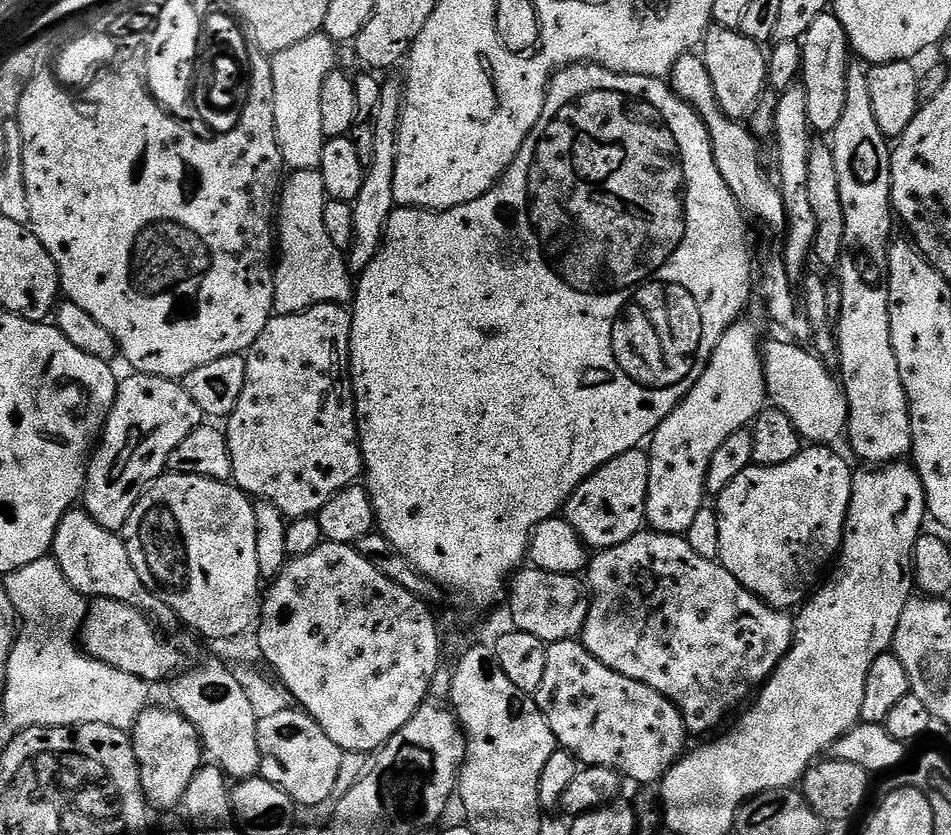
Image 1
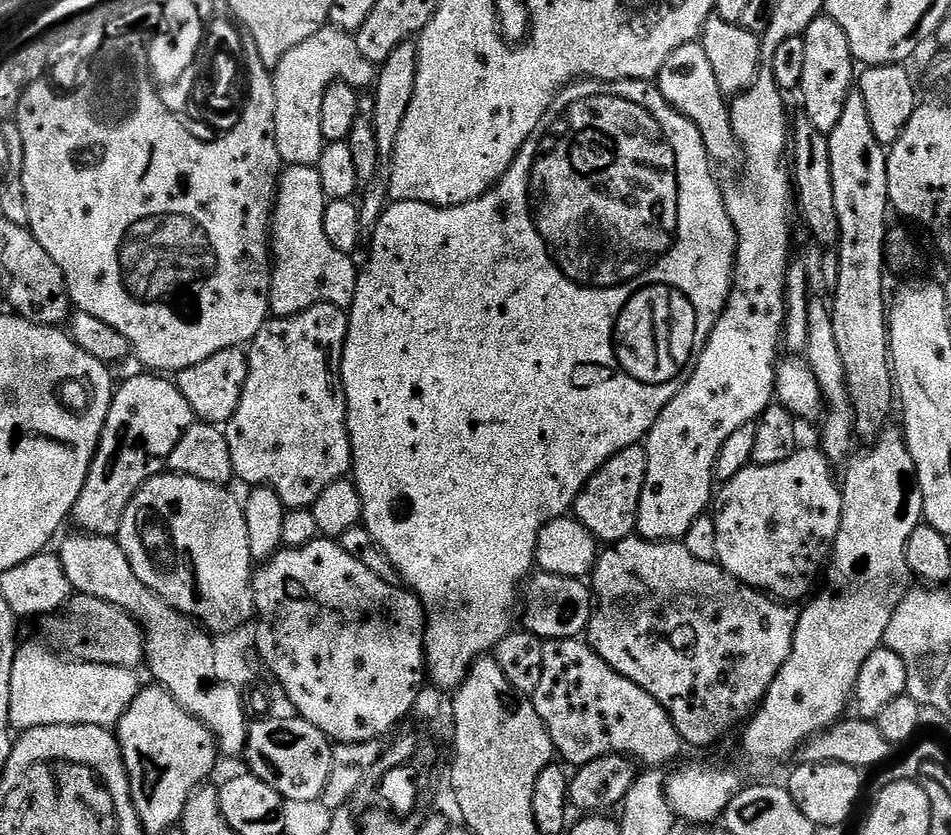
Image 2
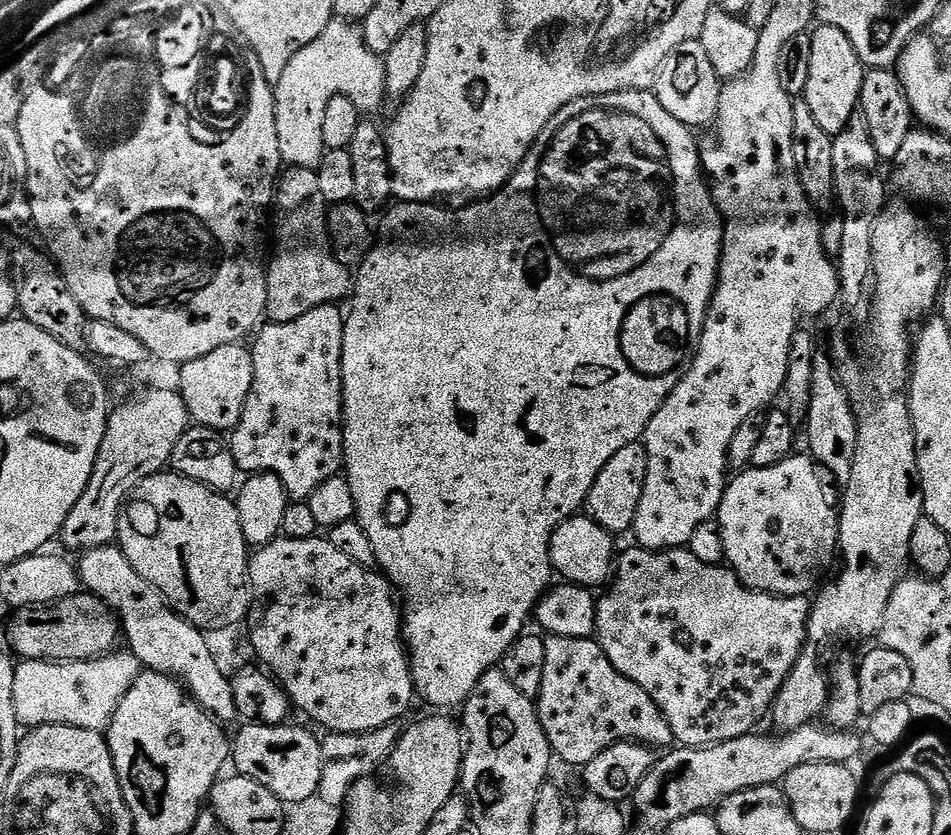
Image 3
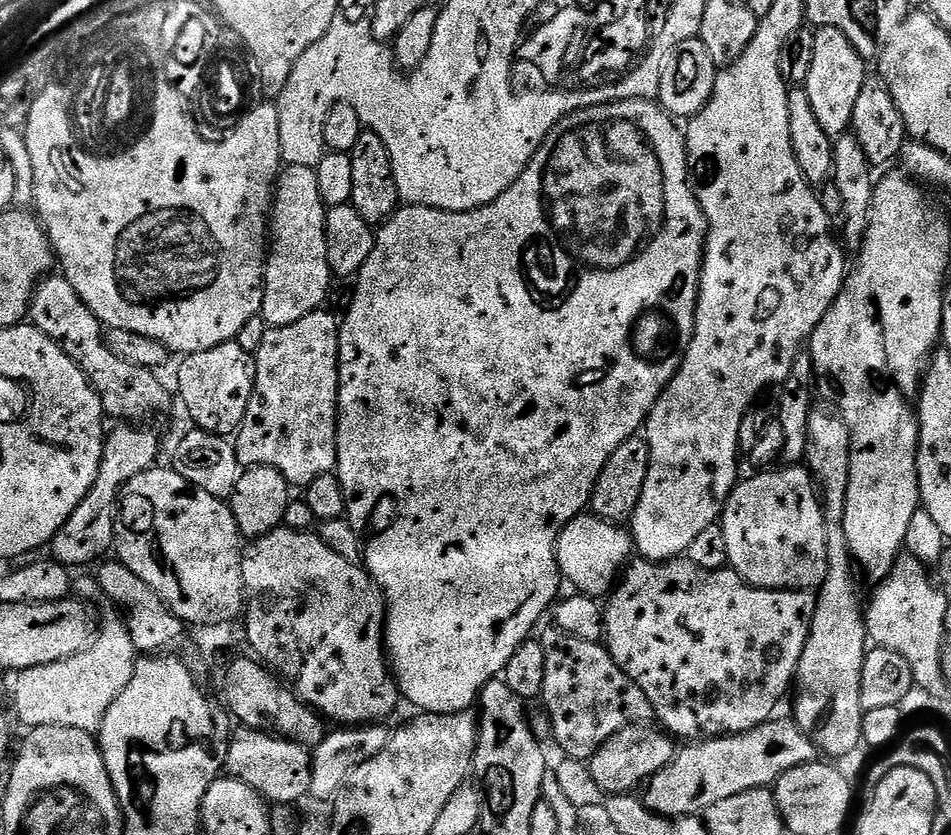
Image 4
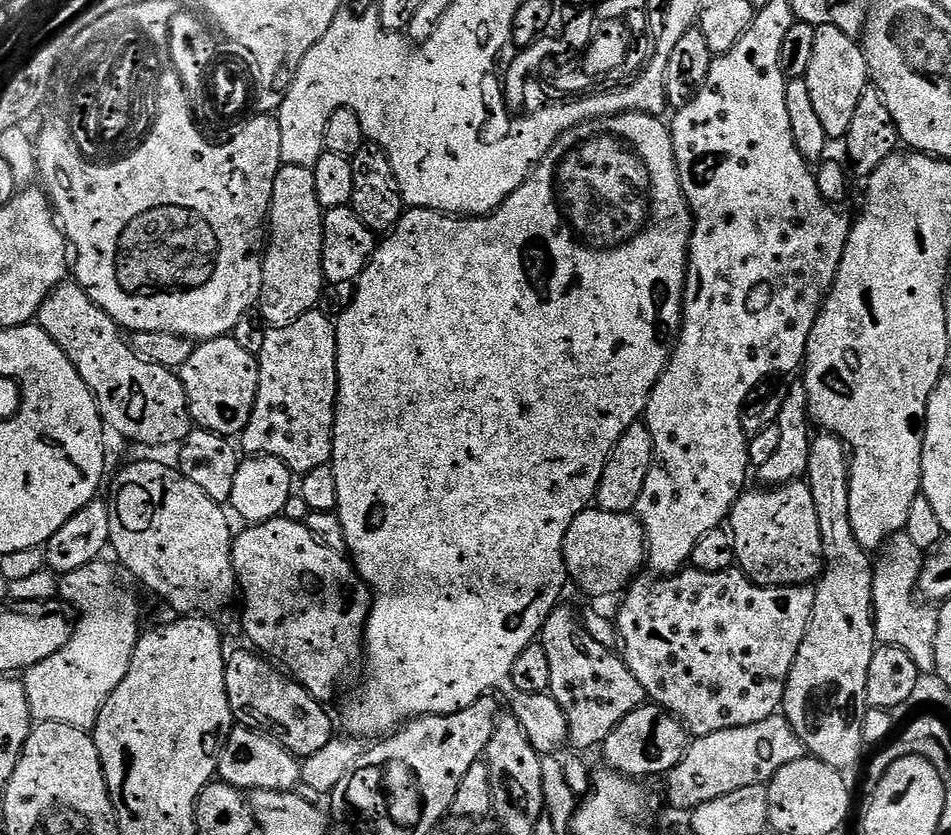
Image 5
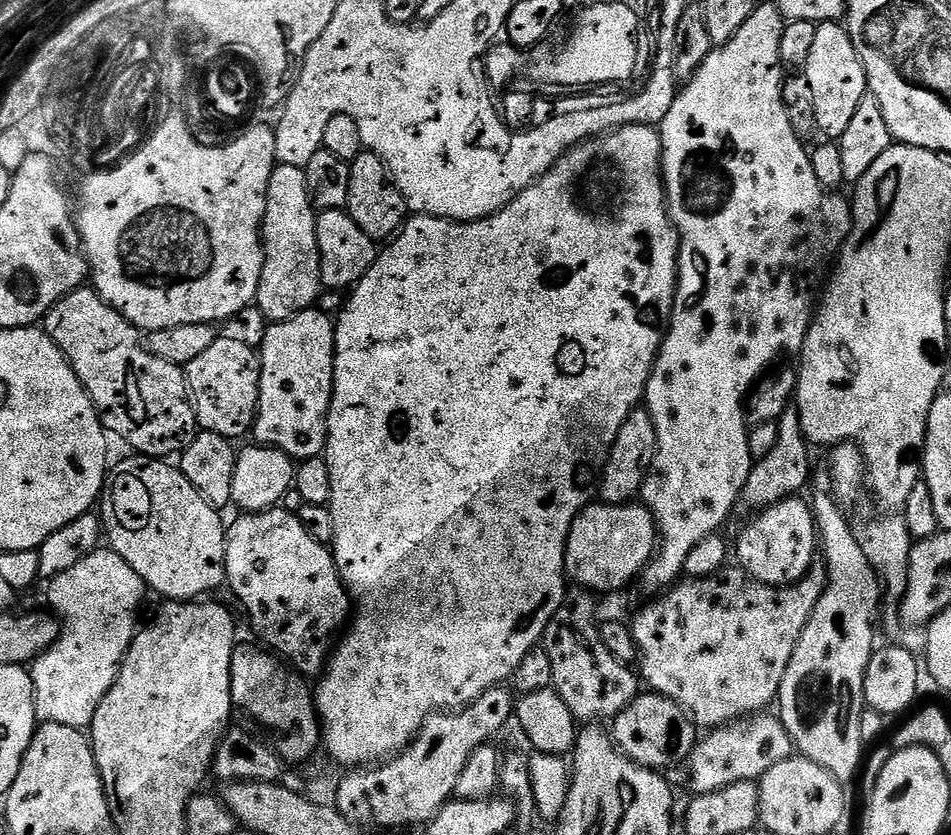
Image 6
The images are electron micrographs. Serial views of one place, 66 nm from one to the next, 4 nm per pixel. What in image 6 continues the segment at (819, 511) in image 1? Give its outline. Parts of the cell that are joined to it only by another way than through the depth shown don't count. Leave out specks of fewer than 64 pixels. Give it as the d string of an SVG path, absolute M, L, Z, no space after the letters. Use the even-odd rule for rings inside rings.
M804 498L783 500L774 506L763 509L757 520L752 520L740 532L740 541L734 544L734 556L738 559L739 567L743 568L757 584L767 586L772 584L773 589L787 588L790 584L797 584L808 572L813 560L818 556L818 529L816 518L812 514L809 501Z

